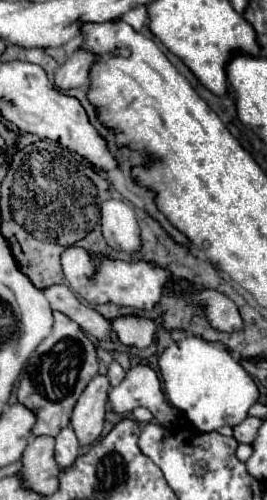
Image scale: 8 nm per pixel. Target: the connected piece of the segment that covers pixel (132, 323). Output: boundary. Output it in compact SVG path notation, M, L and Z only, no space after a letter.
M127 315L127 317L117 317L113 321L113 329L117 331L121 343L135 345L139 349L147 349L153 343L157 323L153 319Z

